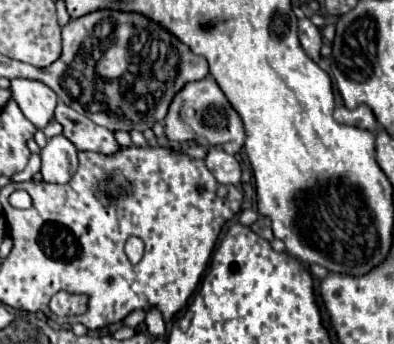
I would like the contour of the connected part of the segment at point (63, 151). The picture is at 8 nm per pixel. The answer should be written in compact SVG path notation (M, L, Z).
M62 134L54 136L48 140L46 148L42 148L42 178L44 182L52 184L64 184L72 178L72 174L78 168L78 158L76 158L76 148L70 140L66 140Z

